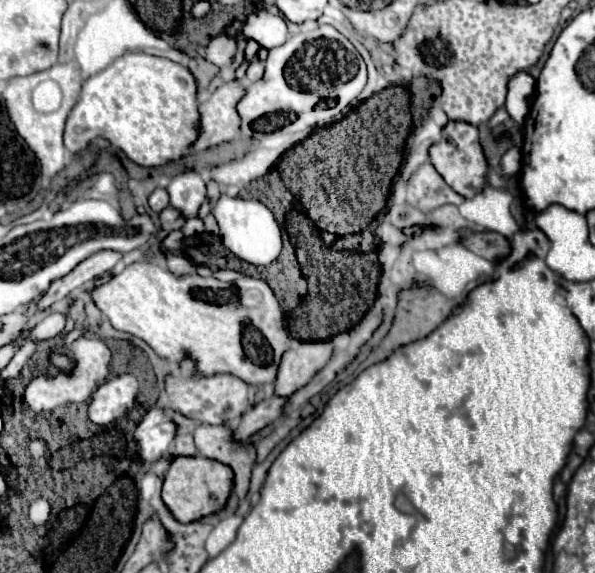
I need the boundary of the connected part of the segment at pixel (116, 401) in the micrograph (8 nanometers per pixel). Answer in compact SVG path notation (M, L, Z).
M120 374L100 384L98 390L92 394L88 418L98 426L110 426L122 420L138 404L140 404L140 388L136 376Z

